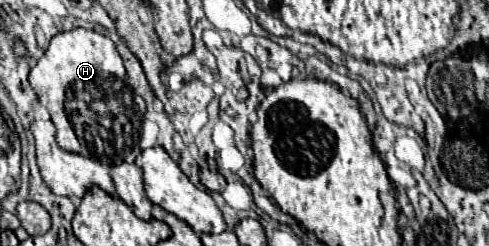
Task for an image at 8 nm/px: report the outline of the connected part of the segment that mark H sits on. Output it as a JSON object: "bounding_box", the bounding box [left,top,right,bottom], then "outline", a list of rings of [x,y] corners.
{"bounding_box":[30,27,142,165],"outline":[[[80,27],[72,31],[56,33],[46,53],[30,71],[30,85],[36,91],[40,103],[50,111],[52,123],[56,125],[56,141],[62,149],[96,159],[104,165],[136,161],[140,153],[138,143],[140,143],[140,131],[142,131],[142,111],[134,101],[134,93],[128,85],[122,57],[112,39]]]}

